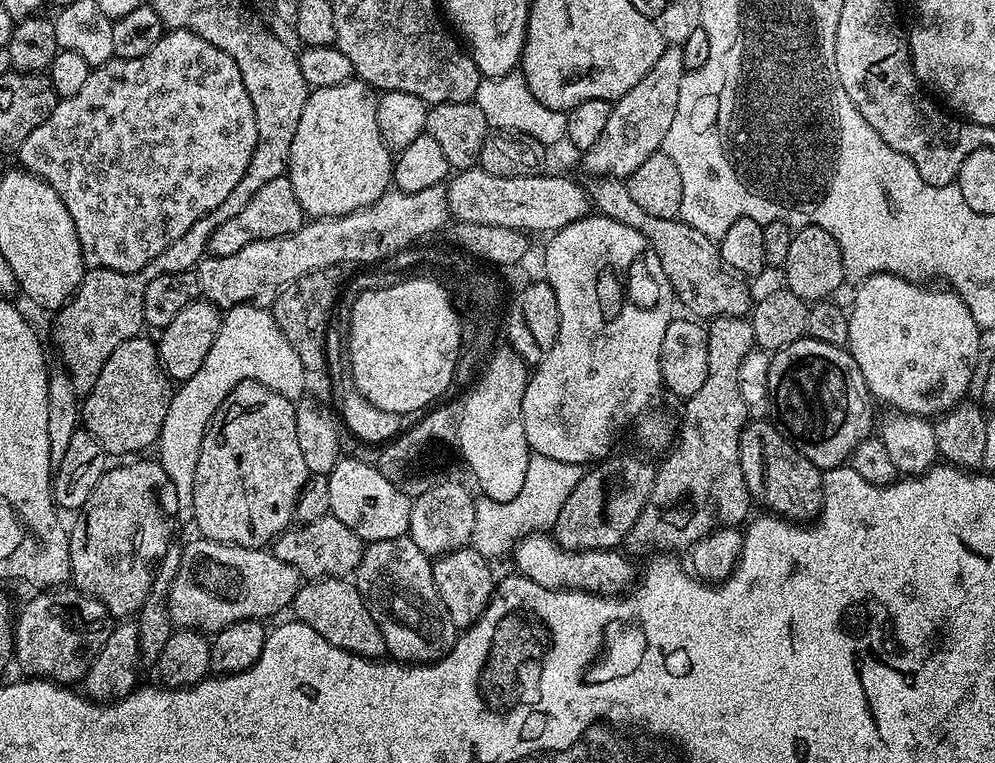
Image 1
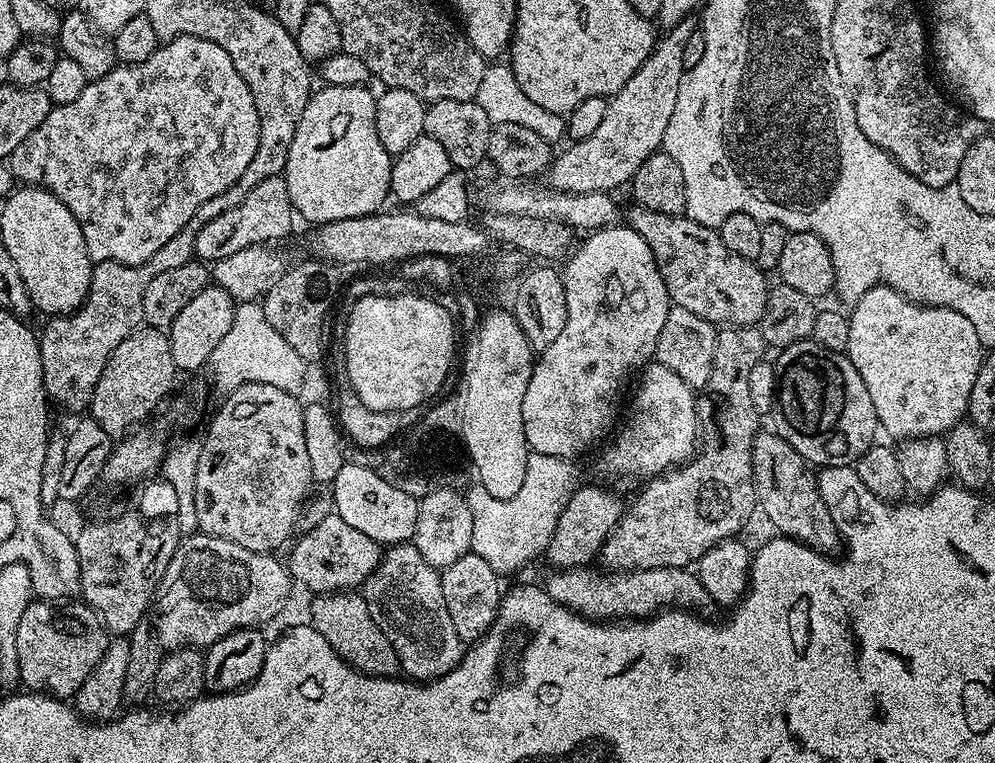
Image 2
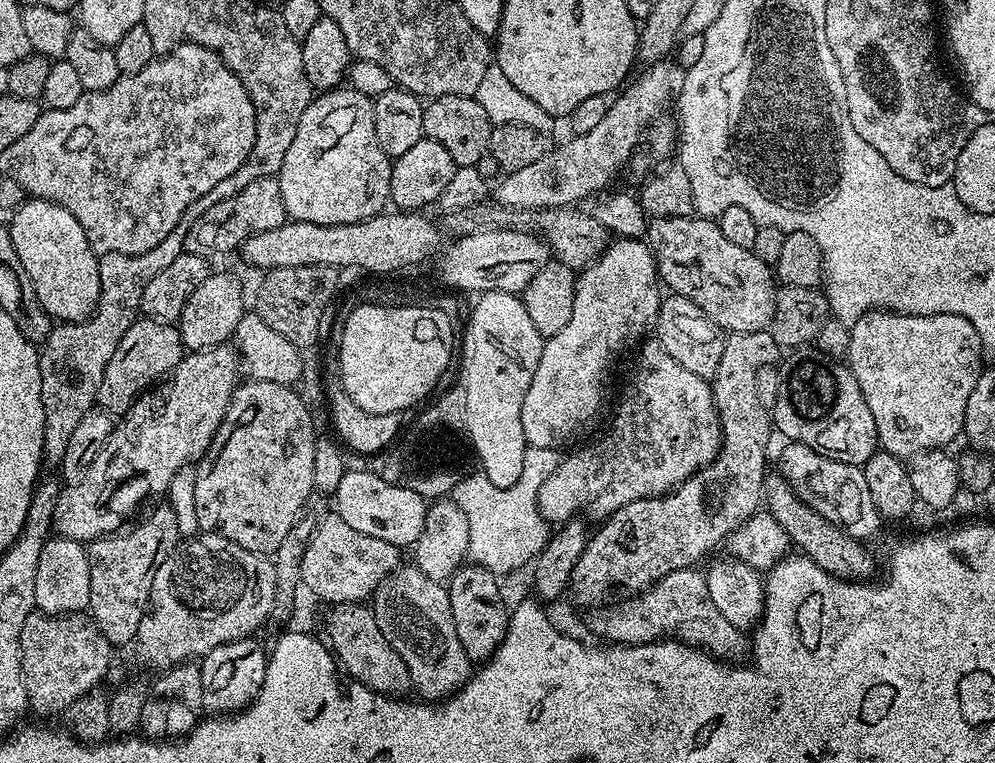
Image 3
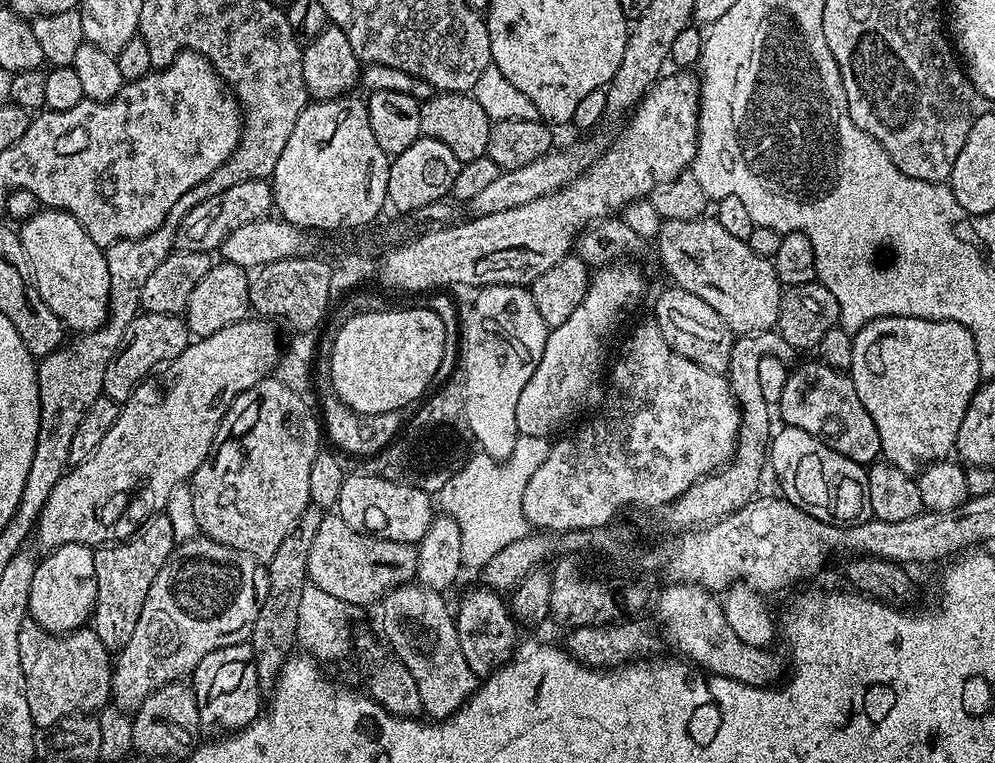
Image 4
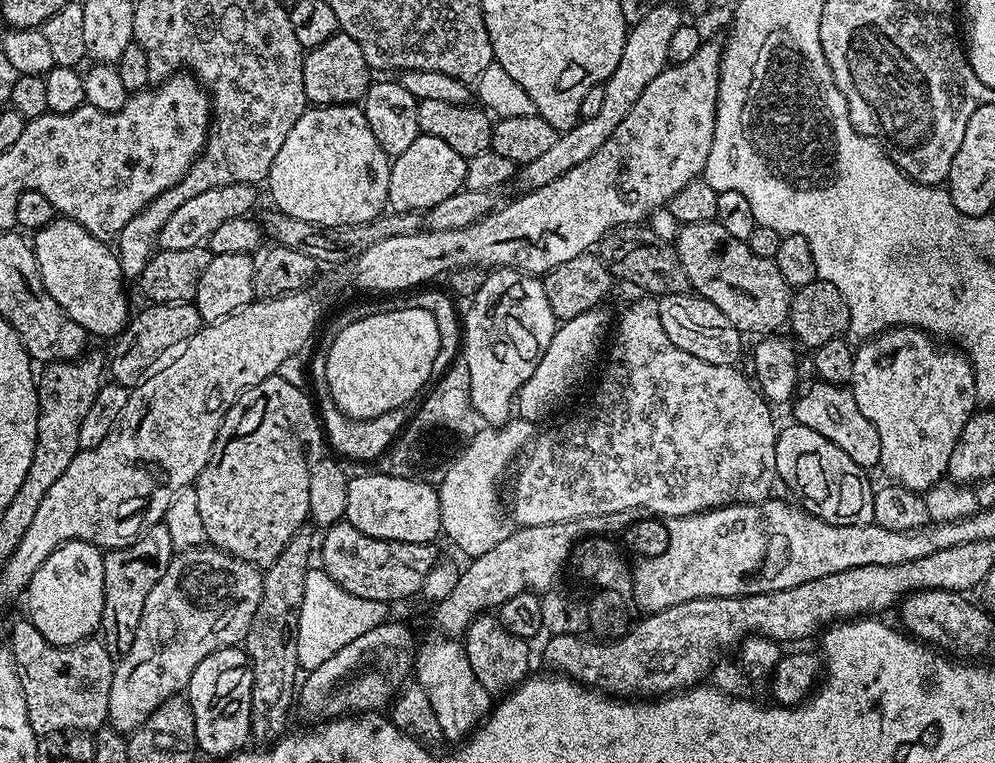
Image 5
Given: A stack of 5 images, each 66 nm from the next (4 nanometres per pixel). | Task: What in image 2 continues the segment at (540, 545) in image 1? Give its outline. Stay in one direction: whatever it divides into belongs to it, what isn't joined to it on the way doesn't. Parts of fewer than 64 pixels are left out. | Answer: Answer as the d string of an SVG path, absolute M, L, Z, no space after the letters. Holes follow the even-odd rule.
M585 566L549 571L549 576L542 581L542 587L550 594L550 598L554 598L554 602L577 612L579 616L587 616L593 622L632 622L637 618L655 616L665 606L691 610L696 614L707 613L704 611L713 607L710 594L706 594L695 571L688 568L655 568L642 572L613 571L611 574L595 572L594 569L595 567Z

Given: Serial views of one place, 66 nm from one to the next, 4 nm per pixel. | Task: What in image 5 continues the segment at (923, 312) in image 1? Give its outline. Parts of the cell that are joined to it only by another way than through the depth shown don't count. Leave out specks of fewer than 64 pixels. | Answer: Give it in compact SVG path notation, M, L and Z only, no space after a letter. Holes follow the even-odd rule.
M887 328L885 332L879 332L861 343L854 352L854 374L852 375L852 383L850 385L854 394L854 402L858 402L858 410L862 410L862 414L866 414L866 418L870 418L870 422L874 422L874 426L878 430L878 439L882 442L882 458L879 467L884 468L884 472L889 481L894 484L900 484L903 488L909 488L915 492L924 494L929 488L936 487L945 479L948 463L950 462L950 454L954 454L954 446L958 442L958 438L962 434L962 426L966 426L969 416L977 411L978 401L976 399L976 379L974 378L974 370L972 362L964 355L963 351L947 352L933 337L928 333L920 331L918 328Z

